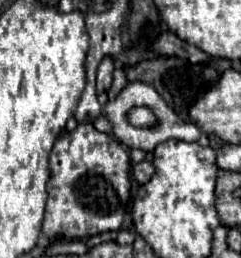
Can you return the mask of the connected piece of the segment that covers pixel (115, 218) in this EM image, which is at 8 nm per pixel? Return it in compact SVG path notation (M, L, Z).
M91 123L77 125L55 141L49 155L49 169L49 197L43 219L43 233L49 239L85 239L121 227L131 197L129 157L113 135L97 131Z

